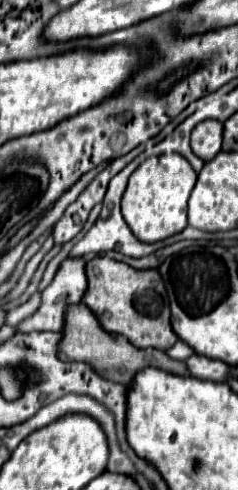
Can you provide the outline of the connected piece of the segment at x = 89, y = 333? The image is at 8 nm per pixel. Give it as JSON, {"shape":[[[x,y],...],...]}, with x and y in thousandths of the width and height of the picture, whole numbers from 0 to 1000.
{"shape":[[[357,618],[282,627],[273,655],[282,655],[282,663],[265,671],[265,696],[248,704],[256,737],[273,733],[273,737],[357,737],[357,741],[382,741],[416,765],[433,765],[441,773],[466,773],[483,782],[508,782],[508,786],[550,786],[559,769],[592,753],[618,753],[618,749],[660,749],[660,753],[685,753],[685,757],[727,761],[727,765],[794,769],[794,753],[777,749],[777,741],[744,737],[744,733],[718,733],[693,716],[643,712],[643,708],[576,712],[517,684],[441,676],[424,667],[424,659],[408,659],[408,643],[391,643],[391,635],[374,635],[374,627],[357,627]]]}

